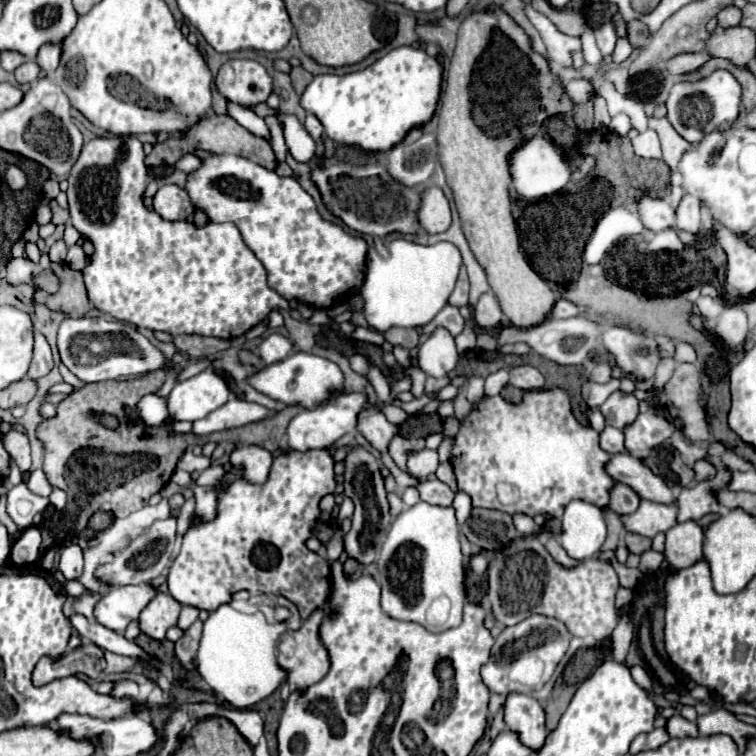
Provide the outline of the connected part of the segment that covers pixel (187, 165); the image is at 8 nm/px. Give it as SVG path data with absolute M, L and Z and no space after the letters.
M190 153L190 155L184 155L174 167L180 169L180 171L184 171L184 173L190 173L192 169L198 169L198 167L200 167L200 159Z

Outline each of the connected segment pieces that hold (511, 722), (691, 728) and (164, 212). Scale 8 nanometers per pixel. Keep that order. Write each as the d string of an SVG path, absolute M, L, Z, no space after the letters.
M510 693L504 703L504 723L508 729L516 729L530 749L540 749L540 745L544 745L544 711L532 695Z
M674 715L668 719L668 725L666 725L670 737L698 737L698 727L696 723L684 719L682 715Z
M164 185L154 195L154 211L166 221L186 221L194 205L188 201L188 193L176 185Z

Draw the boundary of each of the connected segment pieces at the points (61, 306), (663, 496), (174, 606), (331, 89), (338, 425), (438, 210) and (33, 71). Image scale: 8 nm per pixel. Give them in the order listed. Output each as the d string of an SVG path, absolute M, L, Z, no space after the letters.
M52 263L52 271L60 279L60 289L56 295L50 295L46 299L46 305L70 317L86 315L92 309L92 305L86 295L82 273L70 269L66 263Z
M618 453L608 461L608 475L614 477L618 483L636 489L642 499L650 499L664 505L676 503L676 497L664 483L664 479L654 475L640 459L632 457L630 453Z
M156 593L138 617L140 631L152 639L164 639L166 631L176 625L180 609L182 605L172 595Z
M400 47L364 71L348 75L318 75L300 95L300 105L318 117L330 139L358 145L364 151L388 151L414 127L428 123L436 111L442 65L426 51Z
M340 393L340 395L320 403L314 409L300 409L300 413L296 417L292 417L286 427L288 445L290 445L290 449L296 449L296 451L324 449L324 447L332 445L336 439L340 439L342 435L354 431L356 423L358 423L358 413L362 409L370 409L370 407L378 407L378 405L370 405L366 393Z
M424 187L420 193L422 201L418 207L418 223L426 233L442 233L448 229L452 217L450 217L450 205L442 193L440 187Z
M28 61L28 63L22 63L16 71L14 71L14 77L16 81L22 85L22 83L32 83L38 79L38 73L40 73L40 67L34 63L34 61Z

